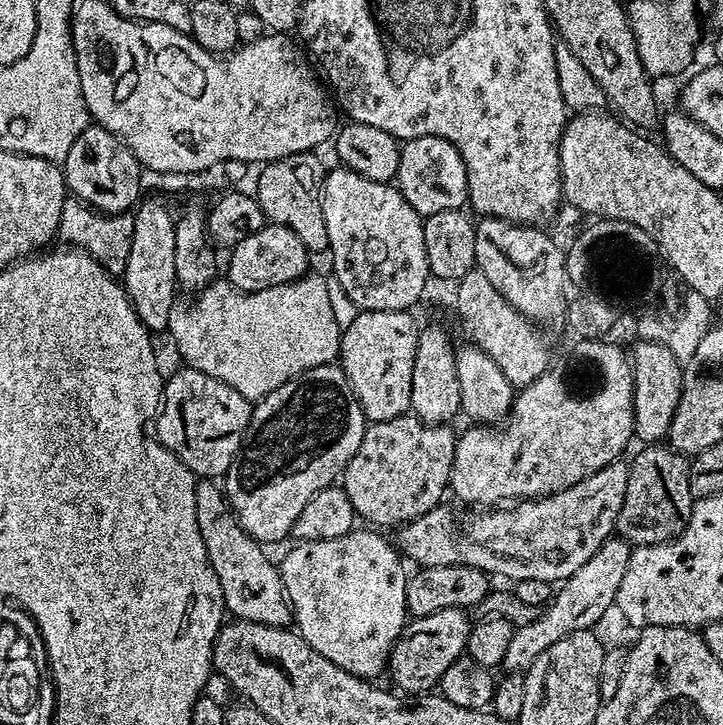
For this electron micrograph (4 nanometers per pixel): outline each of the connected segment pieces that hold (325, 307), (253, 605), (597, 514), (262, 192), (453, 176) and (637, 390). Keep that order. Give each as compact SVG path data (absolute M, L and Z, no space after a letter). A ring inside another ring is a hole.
M305 274L299 280L295 280L289 284L270 286L266 290L258 290L257 292L240 292L233 284L229 284L227 279L217 278L212 281L212 285L209 288L204 288L200 291L195 299L193 299L196 300L193 304L177 302L173 305L170 310L170 322L166 329L167 335L172 335L172 340L176 343L176 348L180 351L181 358L184 359L181 361L187 367L198 370L202 374L210 374L210 378L218 378L222 382L226 382L226 386L238 390L238 394L242 394L250 402L261 400L263 396L270 394L270 390L278 390L278 386L282 386L282 382L294 378L314 366L331 364L340 355L340 334L342 329L338 326L338 322L334 322L334 314L330 307L330 294L326 291L326 279L323 275L312 275Z
M197 479L194 510L198 518L198 534L202 534L204 555L210 558L209 566L214 574L218 574L218 582L222 586L225 609L238 620L288 628L293 623L292 606L284 595L279 567L274 560L272 564L259 540L244 533L223 487L215 479Z
M618 459L610 462L610 466L602 466L602 470L582 478L582 482L574 482L574 486L566 486L566 490L558 490L549 496L517 500L507 506L492 506L487 510L464 510L468 512L461 516L452 508L437 506L408 524L399 525L398 548L409 561L413 560L413 565L421 568L465 564L481 568L493 577L505 576L509 582L538 578L555 585L568 580L574 570L586 566L586 562L590 562L590 558L594 558L599 548L616 532L616 519L618 510L622 510L622 498L626 498L627 481L628 464Z
M315 151L295 152L281 160L265 163L254 189L254 195L262 206L265 217L273 224L286 226L286 230L294 230L294 234L298 234L298 238L312 254L320 251L323 253L328 247L326 218L322 214L320 201L326 167L324 168L323 162L316 155Z
M415 136L413 140L403 141L394 184L422 218L442 210L463 209L468 199L462 156L453 144L446 142L446 138L437 136Z
M640 340L630 348L632 365L632 426L640 442L660 442L667 437L675 408L682 394L683 374L681 361L675 360L663 343Z

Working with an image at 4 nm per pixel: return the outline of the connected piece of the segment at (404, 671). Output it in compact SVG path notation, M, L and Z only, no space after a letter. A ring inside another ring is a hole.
M462 608L438 610L429 616L415 617L405 623L404 632L396 639L390 657L390 673L395 687L404 694L428 694L439 685L446 670L465 655L473 621Z

